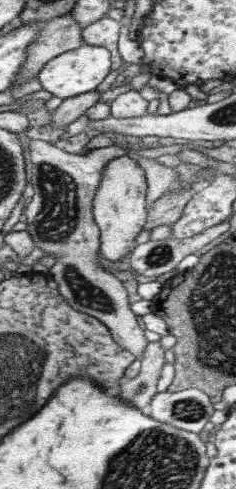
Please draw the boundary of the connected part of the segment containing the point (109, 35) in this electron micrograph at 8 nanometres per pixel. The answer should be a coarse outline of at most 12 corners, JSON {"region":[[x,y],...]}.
{"region":[[102,17],[82,28],[82,43],[105,47],[110,70],[122,64],[117,52],[119,22]]}

